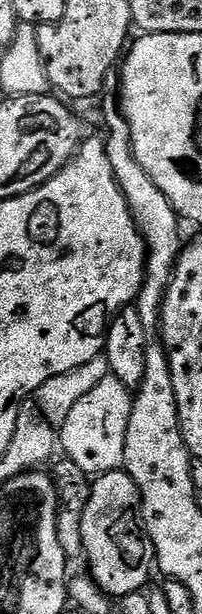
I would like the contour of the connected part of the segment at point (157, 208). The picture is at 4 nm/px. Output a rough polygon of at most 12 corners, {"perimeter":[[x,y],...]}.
{"perimeter":[[118,96],[100,100],[111,173],[145,238],[143,329],[183,250],[183,223],[139,165]]}

